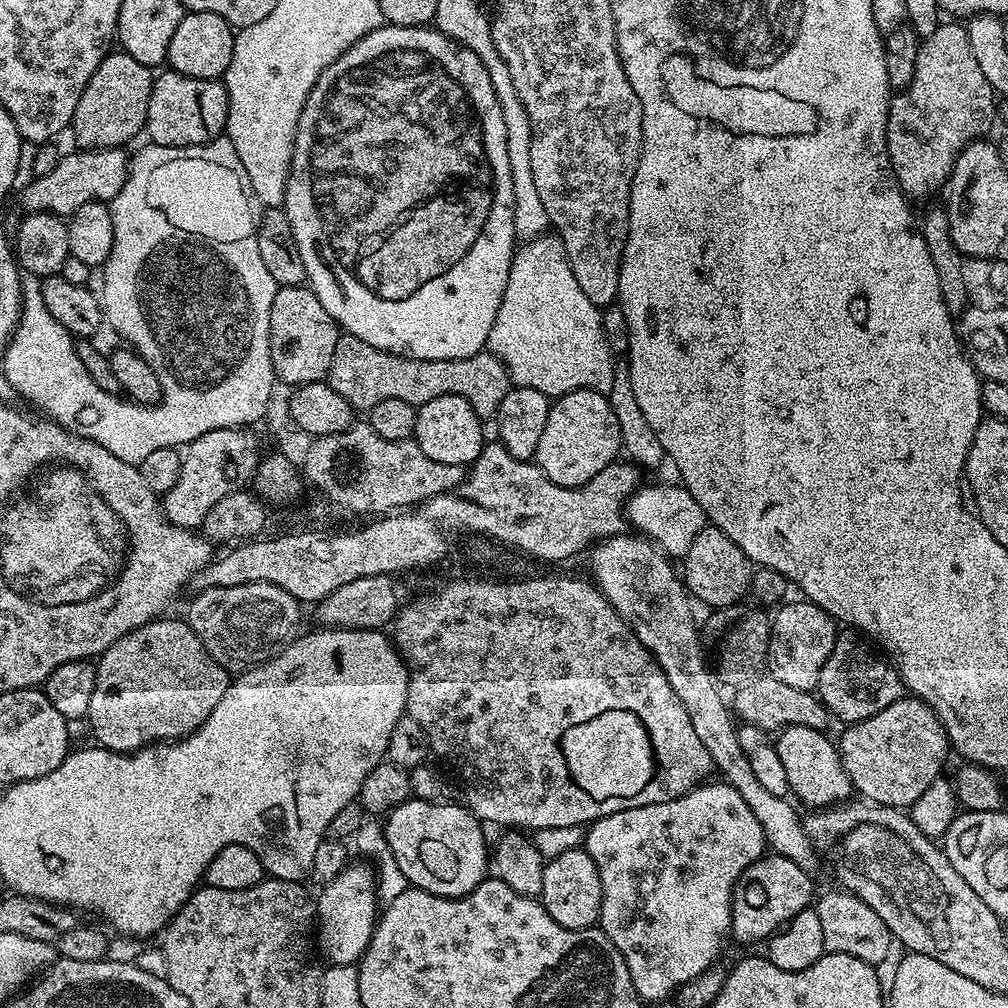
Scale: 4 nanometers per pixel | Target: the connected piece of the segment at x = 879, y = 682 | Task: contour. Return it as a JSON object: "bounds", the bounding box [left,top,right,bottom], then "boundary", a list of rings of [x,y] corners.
{"bounds":[816,630,904,724],"boundary":[[[850,630],[841,631],[835,640],[829,658],[819,671],[816,693],[829,713],[844,724],[856,724],[873,717],[901,699],[904,694],[903,680],[889,661],[879,653],[874,654],[869,643]]]}

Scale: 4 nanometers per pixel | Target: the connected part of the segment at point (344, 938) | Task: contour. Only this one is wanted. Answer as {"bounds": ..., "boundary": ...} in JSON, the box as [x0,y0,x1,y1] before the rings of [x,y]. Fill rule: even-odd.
{"bounds":[316,863,378,965],"boundary":[[[351,863],[342,874],[323,885],[323,893],[316,898],[316,944],[329,965],[356,964],[364,955],[378,919],[375,873],[369,865],[359,863]]]}

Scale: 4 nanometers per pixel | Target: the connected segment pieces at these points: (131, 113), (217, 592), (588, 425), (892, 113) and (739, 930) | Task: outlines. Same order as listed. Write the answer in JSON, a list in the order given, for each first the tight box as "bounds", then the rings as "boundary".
[{"bounds":[70,50,153,149],"boundary":[[[123,50],[109,51],[104,61],[94,70],[94,78],[86,82],[82,98],[74,110],[70,132],[76,135],[81,149],[124,148],[136,135],[145,131],[150,110],[153,69],[142,62],[134,62]]]},{"bounds":[186,584,301,674],"boundary":[[[273,584],[205,588],[188,604],[186,622],[202,638],[202,646],[229,673],[239,674],[286,650],[300,628],[301,601]]]},{"bounds":[534,388,621,488],"boundary":[[[579,388],[551,401],[552,409],[538,442],[534,463],[558,486],[573,488],[590,482],[598,470],[606,470],[621,455],[618,421],[607,395]]]},{"bounds":[886,22,998,198],"boundary":[[[941,22],[934,34],[923,37],[920,49],[914,62],[914,74],[910,86],[897,91],[891,97],[886,122],[886,142],[888,157],[892,163],[892,173],[900,183],[900,189],[909,198],[915,196],[932,196],[943,189],[952,173],[958,154],[967,144],[989,135],[992,123],[997,123],[996,106],[998,97],[992,91],[990,82],[986,82],[986,74],[982,74],[982,66],[974,58],[970,50],[970,38],[967,27],[960,22]]]},{"bounds":[731,854,813,944],"boundary":[[[765,854],[747,868],[732,893],[731,939],[744,944],[767,941],[775,932],[796,917],[803,908],[813,903],[812,880],[809,869],[798,866],[790,858]]]}]

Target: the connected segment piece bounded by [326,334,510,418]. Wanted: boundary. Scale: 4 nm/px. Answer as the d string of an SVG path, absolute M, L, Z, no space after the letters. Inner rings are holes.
M342 334L338 338L338 346L334 346L334 359L330 362L326 383L338 390L353 410L373 408L386 398L399 398L402 402L419 406L434 402L434 398L454 394L466 398L466 402L474 406L474 414L481 418L495 417L510 387L506 366L487 350L470 358L419 360L378 350L370 346L370 342L362 342L362 338L347 334Z

